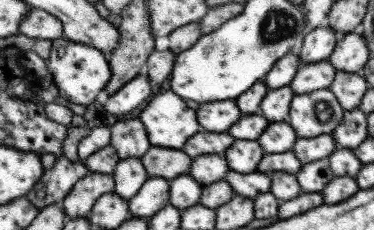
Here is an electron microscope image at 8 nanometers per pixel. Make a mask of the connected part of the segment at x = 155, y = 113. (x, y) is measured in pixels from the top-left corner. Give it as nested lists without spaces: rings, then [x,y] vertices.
[[[170,90],[159,93],[151,99],[147,107],[139,114],[139,118],[145,125],[151,145],[166,149],[182,150],[189,138],[200,132],[201,128],[203,128],[199,122],[197,122],[198,119],[195,111],[196,110],[187,107],[184,98],[177,96],[177,94]]]

